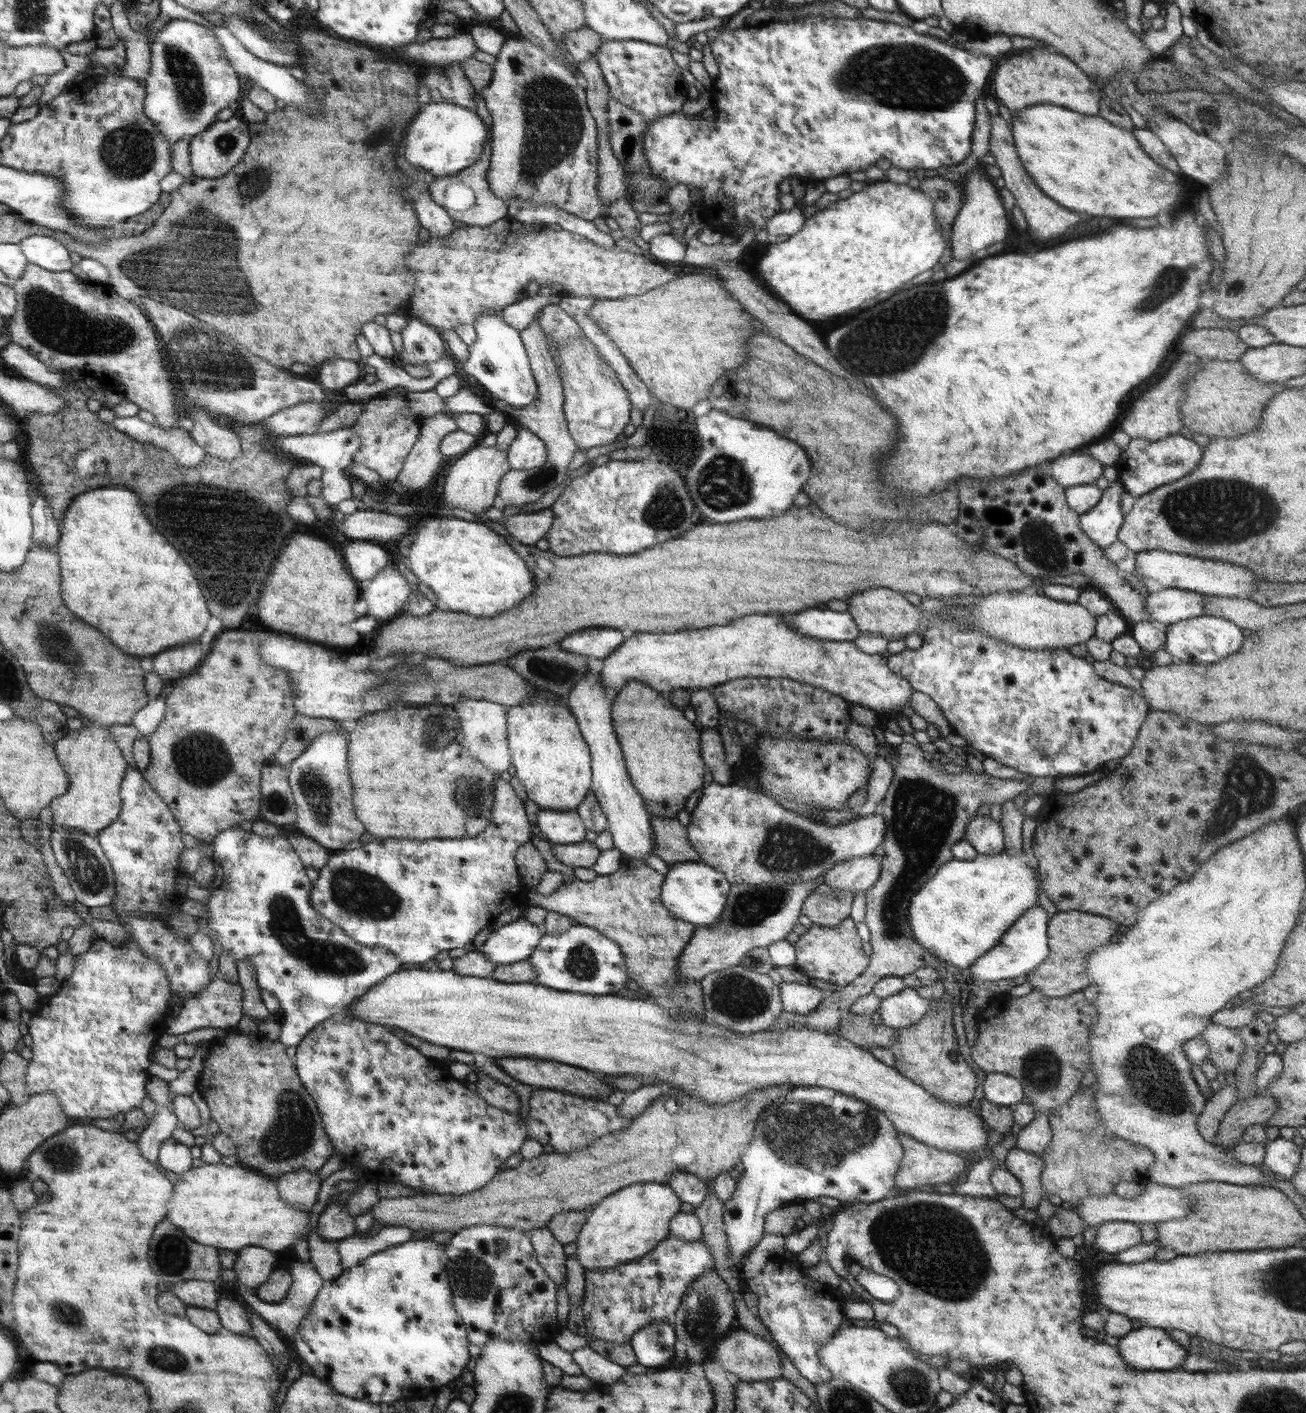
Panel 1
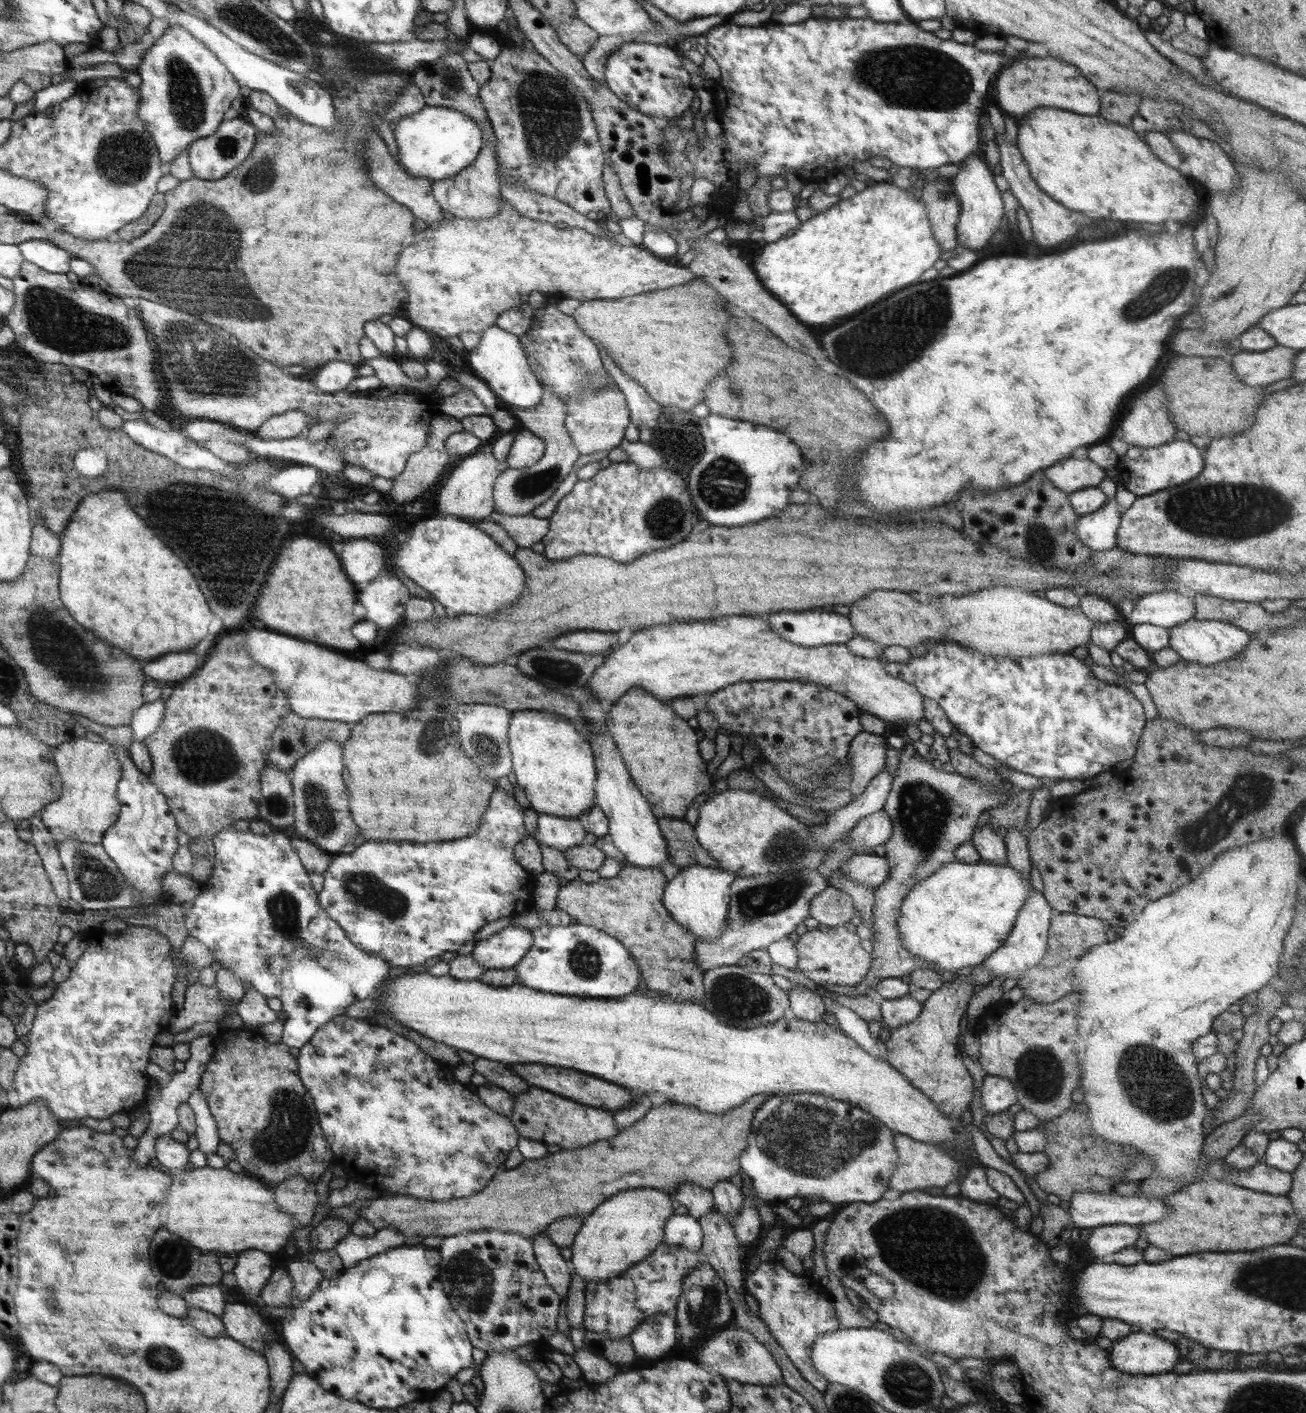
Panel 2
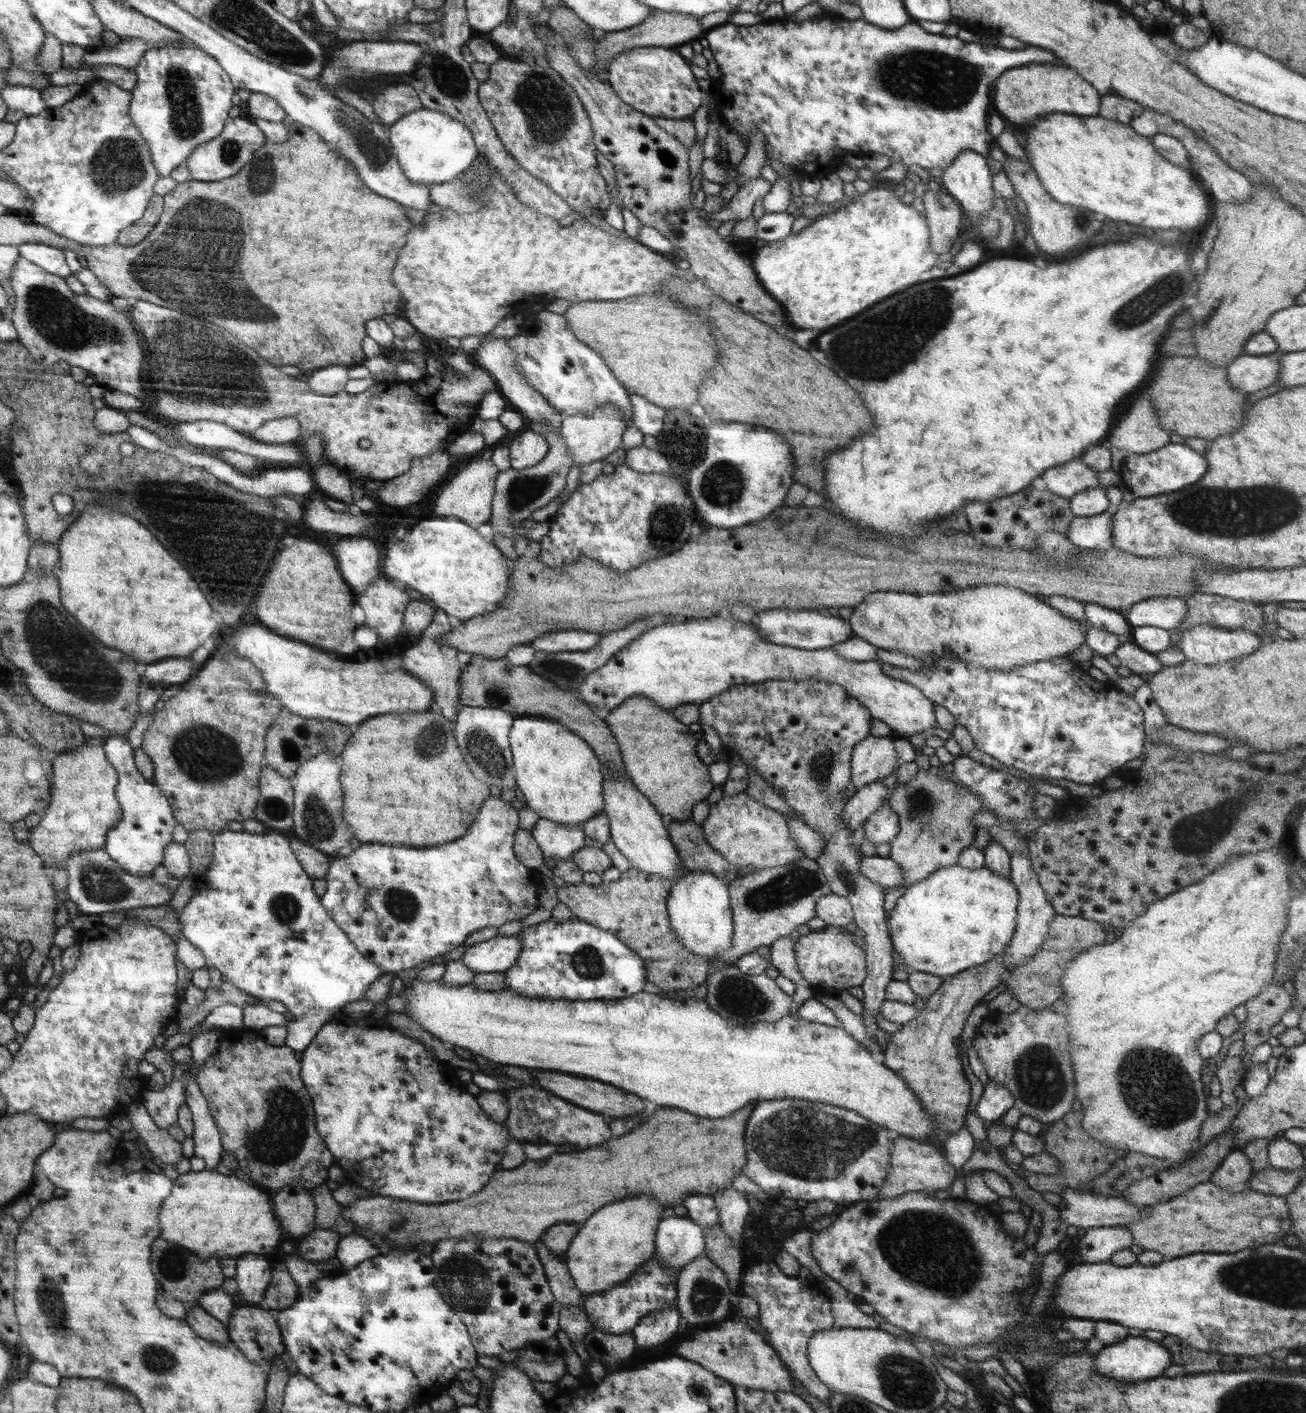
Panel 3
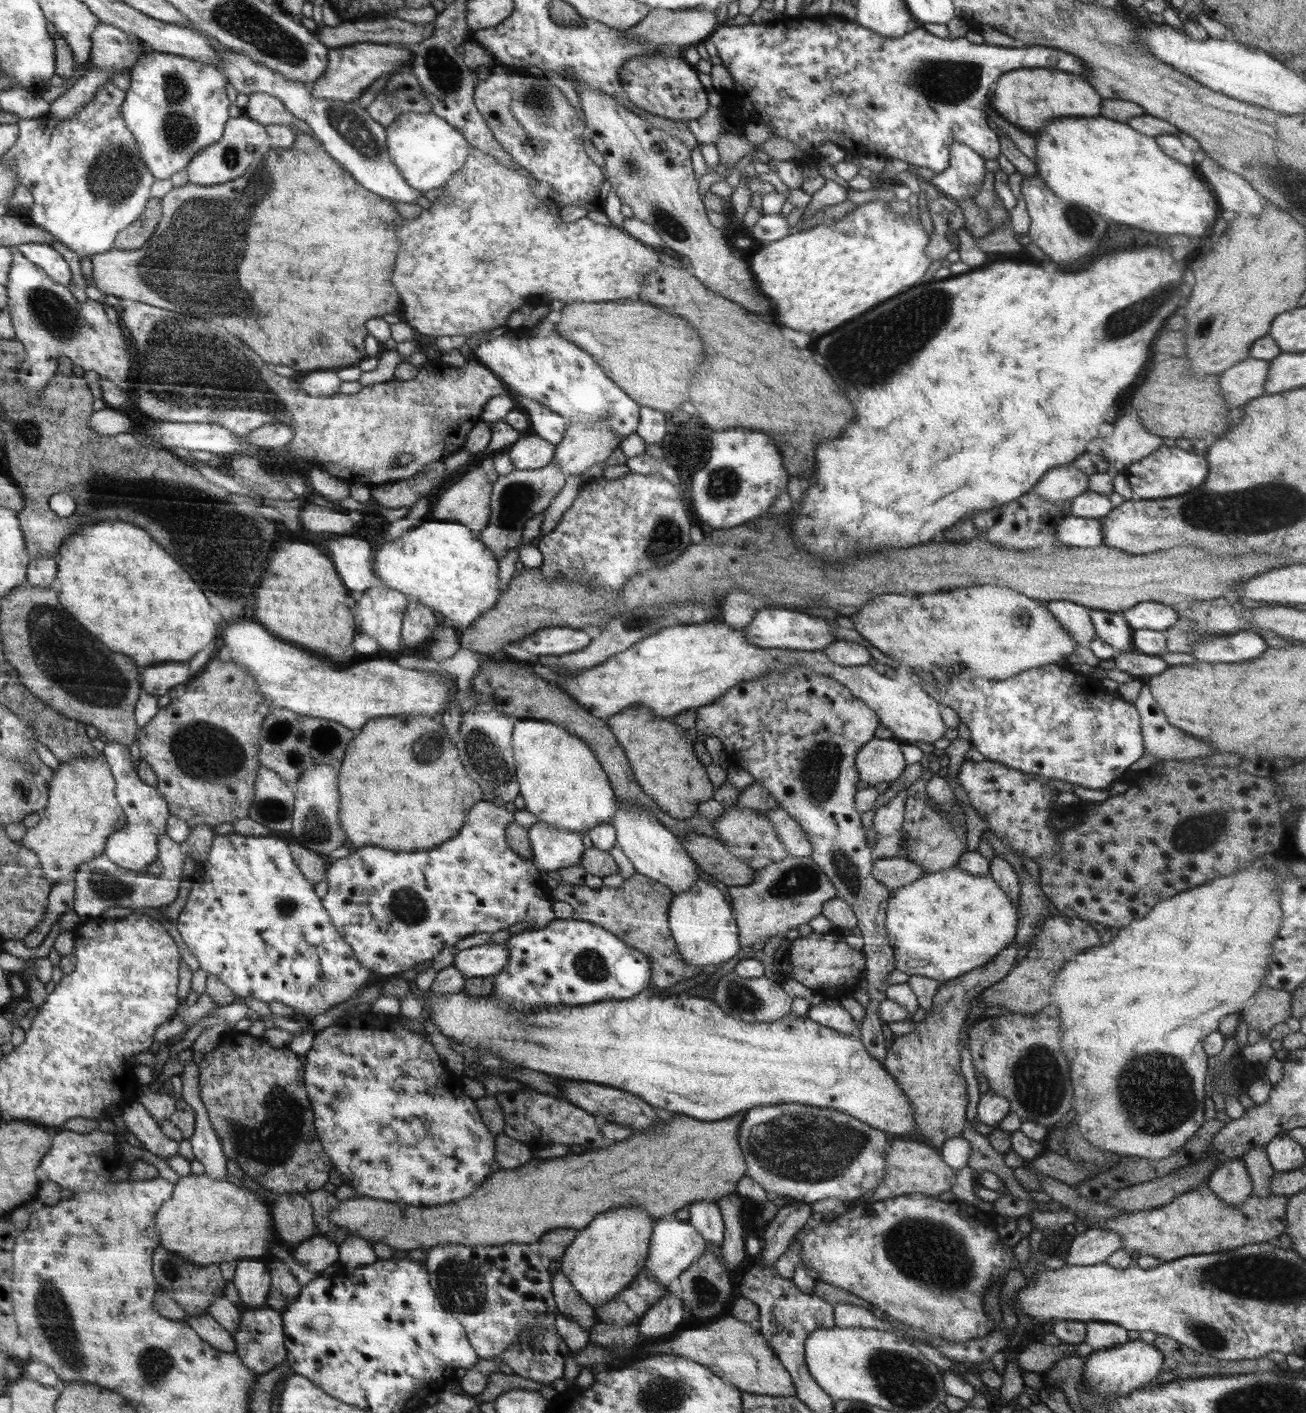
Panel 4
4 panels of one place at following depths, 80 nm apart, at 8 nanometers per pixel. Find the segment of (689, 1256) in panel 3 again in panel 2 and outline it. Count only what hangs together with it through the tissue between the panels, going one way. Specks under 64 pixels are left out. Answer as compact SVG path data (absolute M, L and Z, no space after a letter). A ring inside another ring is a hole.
M688 1214L672 1215L665 1222L665 1238L667 1245L682 1247L689 1251L700 1250L703 1243L703 1230L697 1218Z

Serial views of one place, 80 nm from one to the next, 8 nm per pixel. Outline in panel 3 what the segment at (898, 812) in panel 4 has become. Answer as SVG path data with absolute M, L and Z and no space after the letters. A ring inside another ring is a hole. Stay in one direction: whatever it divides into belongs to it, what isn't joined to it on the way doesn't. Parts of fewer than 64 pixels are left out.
M885 803L883 808L872 813L865 820L863 827L866 840L870 840L875 846L889 843L899 831L898 815Z

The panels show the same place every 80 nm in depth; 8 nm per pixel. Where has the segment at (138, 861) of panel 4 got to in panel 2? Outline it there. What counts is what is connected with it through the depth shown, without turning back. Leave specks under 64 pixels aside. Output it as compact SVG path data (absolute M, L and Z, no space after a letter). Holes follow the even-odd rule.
M115 745L116 757L121 763L120 782L116 786L116 797L120 802L117 822L105 832L101 845L107 855L116 863L122 877L137 886L150 899L139 900L136 907L154 907L168 903L162 890L162 877L174 870L172 858L180 843L177 839L180 826L164 793L148 778L146 773L136 768L124 747Z

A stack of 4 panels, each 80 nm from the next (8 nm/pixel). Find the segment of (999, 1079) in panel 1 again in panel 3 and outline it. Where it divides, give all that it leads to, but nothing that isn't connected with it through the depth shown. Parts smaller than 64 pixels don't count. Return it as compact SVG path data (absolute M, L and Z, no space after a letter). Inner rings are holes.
M989 1078L975 1112L985 1123L998 1121L1014 1107L1014 1103L1014 1095L1003 1084Z

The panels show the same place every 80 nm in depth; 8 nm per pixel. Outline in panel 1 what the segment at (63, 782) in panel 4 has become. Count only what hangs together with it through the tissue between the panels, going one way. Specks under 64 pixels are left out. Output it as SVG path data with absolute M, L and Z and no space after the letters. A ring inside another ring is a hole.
M96 721L88 722L88 726L83 725L79 730L70 730L66 736L56 741L56 751L70 776L70 787L64 795L59 796L49 804L53 823L76 827L97 837L103 828L109 827L121 814L121 807L123 806L121 787L128 770L128 764L126 764L120 748L118 748L118 744L112 740L110 730L106 728L106 725L101 725Z

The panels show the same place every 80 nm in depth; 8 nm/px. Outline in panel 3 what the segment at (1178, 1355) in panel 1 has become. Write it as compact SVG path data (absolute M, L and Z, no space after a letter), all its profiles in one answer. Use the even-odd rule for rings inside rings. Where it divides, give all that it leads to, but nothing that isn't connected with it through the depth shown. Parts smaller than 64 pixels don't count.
M1129 1335L1124 1340L1104 1346L1097 1356L1094 1356L1094 1370L1102 1376L1116 1379L1116 1382L1144 1382L1144 1380L1158 1378L1172 1364L1172 1353L1162 1343L1144 1337L1144 1335Z

